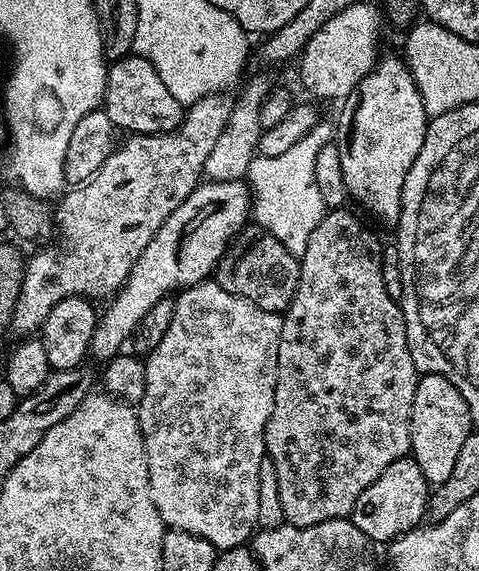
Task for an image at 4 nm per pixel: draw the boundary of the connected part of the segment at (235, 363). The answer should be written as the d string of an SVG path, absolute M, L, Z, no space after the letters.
M204 281L184 287L178 292L173 309L173 321L169 321L169 330L161 337L161 345L146 356L145 393L137 405L139 428L143 434L145 457L149 469L149 489L157 513L161 513L164 524L172 531L193 533L205 537L219 551L228 551L242 547L254 536L259 522L257 521L257 481L261 481L261 461L265 458L259 452L259 442L263 440L265 425L269 413L273 413L273 393L277 389L277 341L281 341L283 316L278 311L266 311L233 293L225 293L221 285L214 281Z

